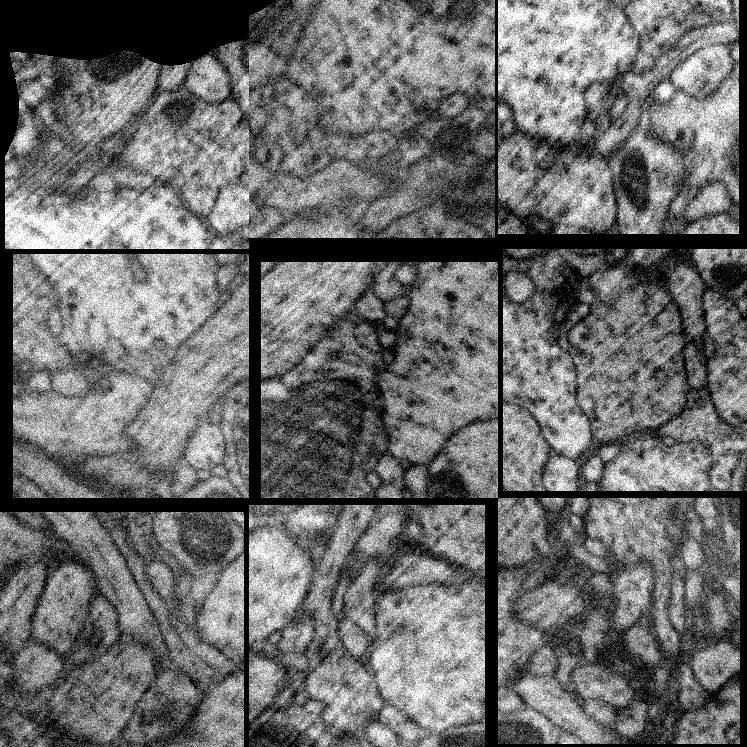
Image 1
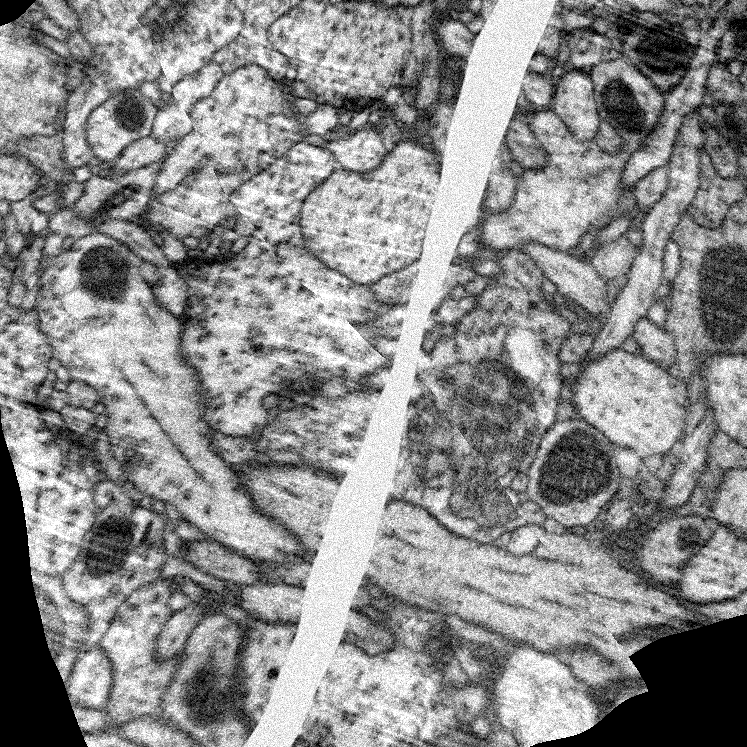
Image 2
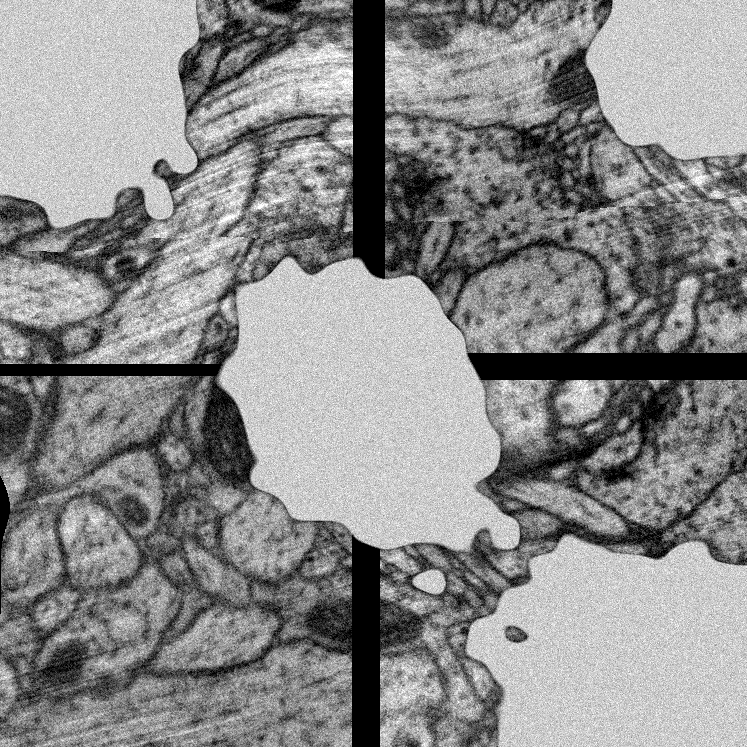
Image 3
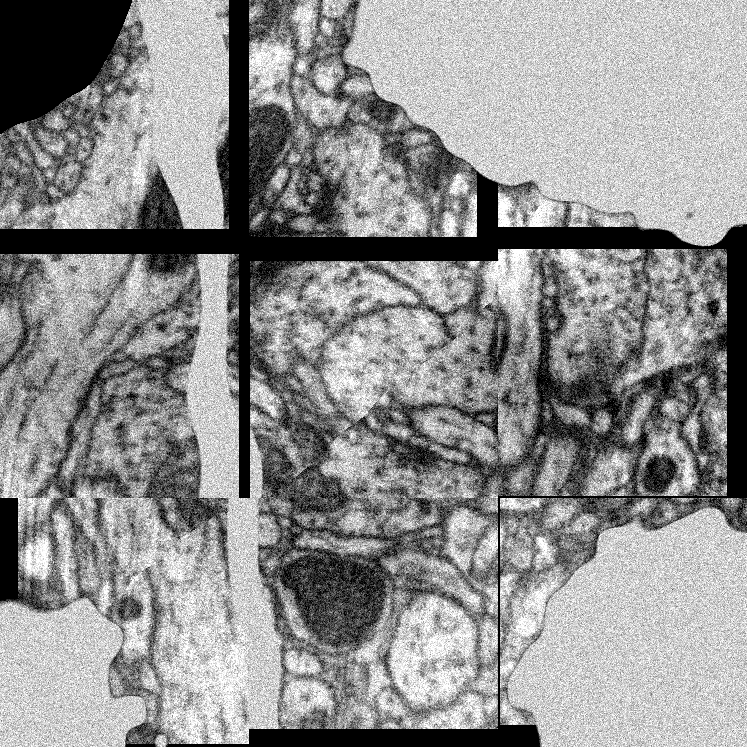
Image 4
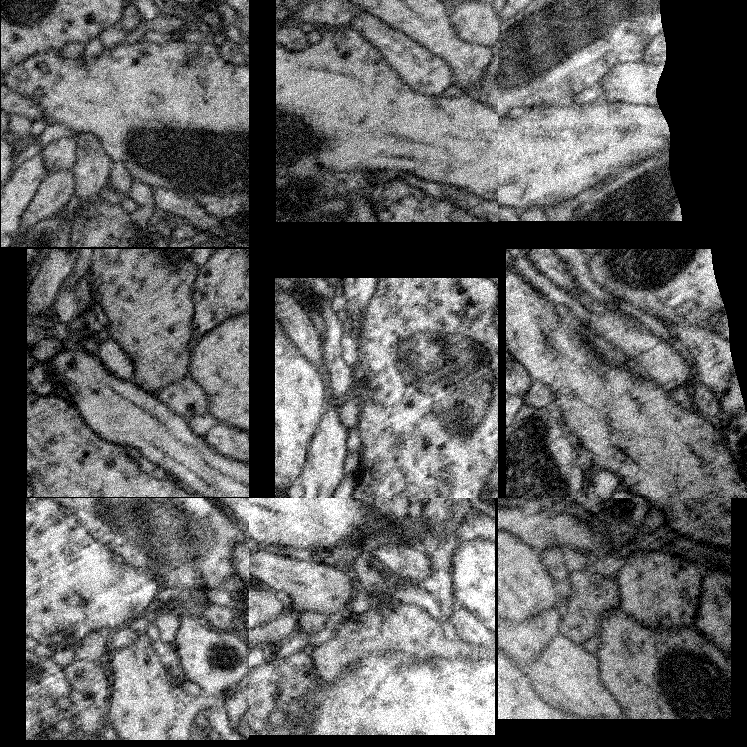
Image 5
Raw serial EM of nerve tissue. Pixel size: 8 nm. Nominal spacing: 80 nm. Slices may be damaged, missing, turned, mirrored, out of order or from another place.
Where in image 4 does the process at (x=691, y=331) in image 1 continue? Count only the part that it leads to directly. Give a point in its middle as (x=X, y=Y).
(x=329, y=74)

